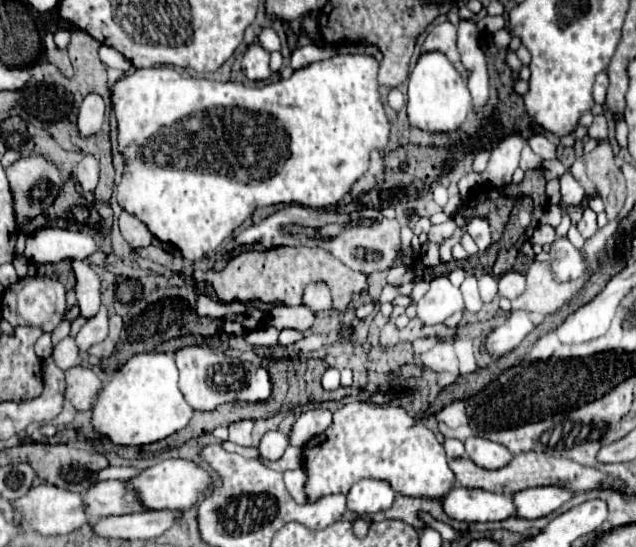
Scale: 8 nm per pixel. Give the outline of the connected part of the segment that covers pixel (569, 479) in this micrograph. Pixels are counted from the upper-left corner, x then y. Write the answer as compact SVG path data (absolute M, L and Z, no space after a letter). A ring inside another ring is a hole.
M529 451L529 453L519 453L513 457L513 461L503 467L503 469L497 469L497 471L489 471L489 469L483 469L479 465L475 465L471 459L463 457L463 459L453 459L449 461L455 477L457 477L457 485L461 487L467 487L467 489L485 489L485 491L493 491L493 493L519 493L523 489L529 489L529 487L541 487L541 485L557 485L557 487L565 487L565 489L571 489L571 491L589 491L589 489L595 489L601 485L601 479L605 477L601 471L593 469L593 467L585 467L585 465L579 465L571 459L563 459L563 457L551 457L547 453L535 453L535 451Z

